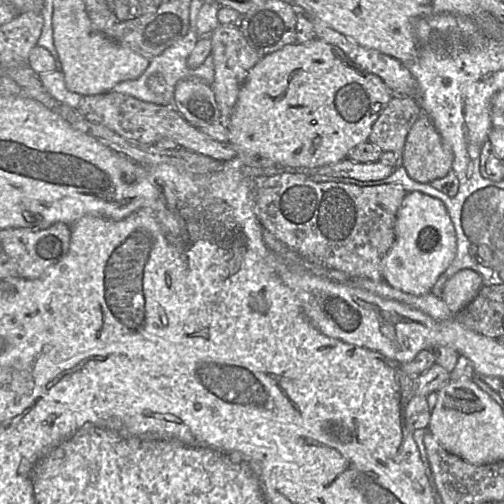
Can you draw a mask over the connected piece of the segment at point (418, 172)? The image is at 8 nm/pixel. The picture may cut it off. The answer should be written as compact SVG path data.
M422 113L407 135L399 165L405 168L411 179L430 184L433 180L442 178L452 171L452 163L452 150L442 140L431 119L426 113Z

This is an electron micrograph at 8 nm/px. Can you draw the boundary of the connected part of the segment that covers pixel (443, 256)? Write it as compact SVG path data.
M419 191L406 194L397 214L396 239L383 259L383 280L404 293L429 293L456 255L456 234L448 211L439 199Z

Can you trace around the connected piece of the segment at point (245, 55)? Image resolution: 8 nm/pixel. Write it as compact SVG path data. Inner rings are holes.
M219 24L207 37L210 38L212 43L211 53L214 64L212 89L215 93L216 102L223 122L225 122L234 109L240 89L249 71L258 63L262 55L248 44L238 25Z

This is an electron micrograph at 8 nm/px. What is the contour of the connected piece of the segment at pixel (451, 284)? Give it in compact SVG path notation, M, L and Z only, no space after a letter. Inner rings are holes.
M463 269L447 280L441 298L451 313L457 314L477 296L483 286L480 274L471 269Z

